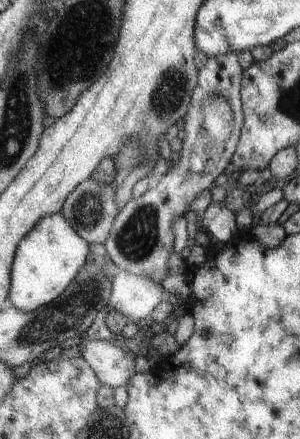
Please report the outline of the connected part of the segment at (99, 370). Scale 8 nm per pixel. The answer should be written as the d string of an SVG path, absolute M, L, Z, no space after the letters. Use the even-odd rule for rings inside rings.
M84 338L79 343L81 357L84 358L102 385L116 388L128 386L136 372L136 355L129 350L121 350L108 341Z

